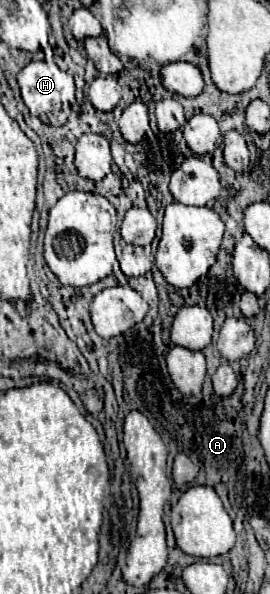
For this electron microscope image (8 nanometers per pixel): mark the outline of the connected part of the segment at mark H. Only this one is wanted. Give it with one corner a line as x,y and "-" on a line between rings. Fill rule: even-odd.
28,62
16,76
20,90
22,90
22,100
28,106
30,114
38,116
44,124
50,126
62,126
70,112
72,112
72,98
74,98
74,78
66,72
62,72
54,62

